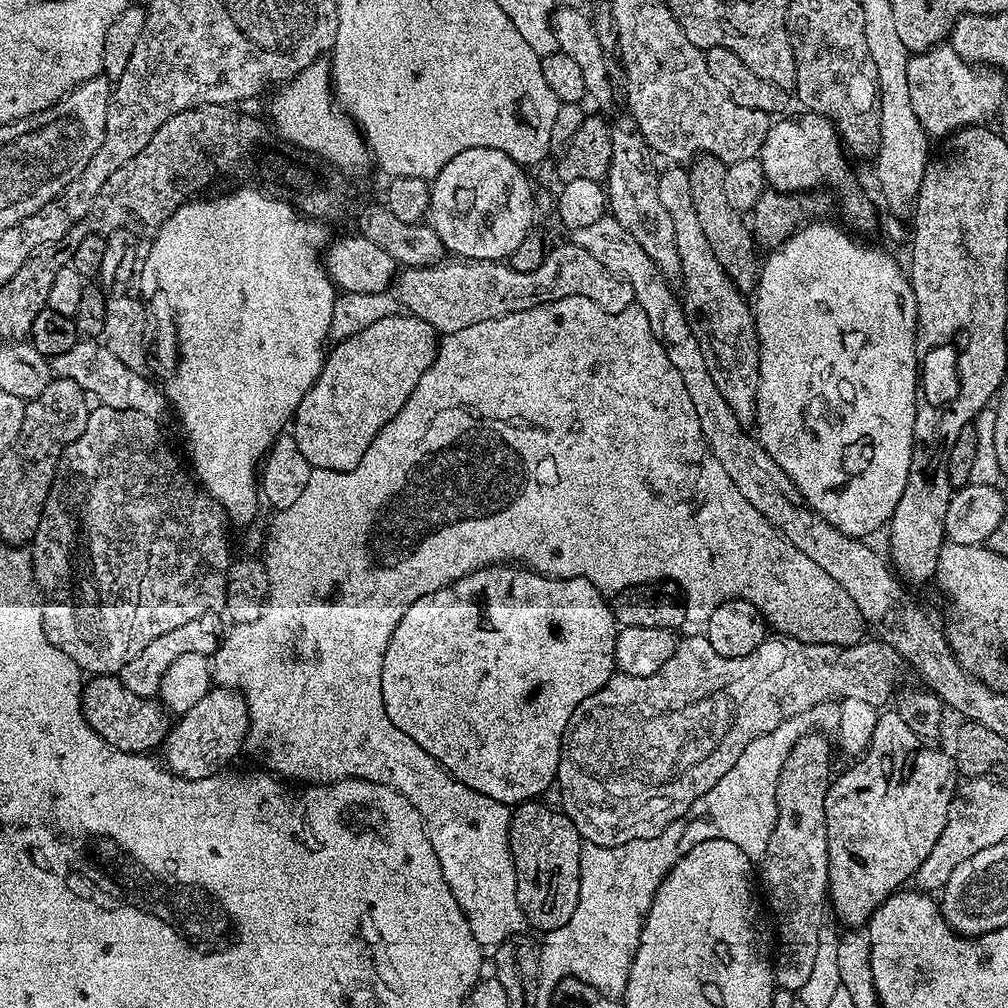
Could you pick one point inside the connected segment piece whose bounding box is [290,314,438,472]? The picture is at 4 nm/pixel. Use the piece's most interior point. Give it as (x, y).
(366, 378)

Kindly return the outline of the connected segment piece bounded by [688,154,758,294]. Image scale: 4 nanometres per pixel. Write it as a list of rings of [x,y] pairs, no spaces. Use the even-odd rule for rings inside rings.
[[[701,154],[695,157],[688,168],[690,198],[694,198],[694,211],[698,213],[698,223],[702,226],[702,234],[706,234],[706,242],[710,242],[710,250],[714,250],[714,258],[718,258],[718,264],[740,292],[752,294],[758,279],[758,245],[749,221],[726,199],[727,169],[728,165],[713,156]]]

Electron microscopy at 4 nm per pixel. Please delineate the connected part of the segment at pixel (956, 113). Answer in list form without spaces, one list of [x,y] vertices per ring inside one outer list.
[[[950,46],[928,48],[907,57],[906,78],[910,86],[910,102],[918,122],[929,137],[947,138],[960,128],[983,125],[995,117],[1006,103],[1005,73],[987,66],[967,64]]]

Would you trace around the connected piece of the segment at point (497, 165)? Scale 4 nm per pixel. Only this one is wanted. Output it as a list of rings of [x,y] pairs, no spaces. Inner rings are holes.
[[[475,148],[462,150],[462,154],[454,154],[446,166],[442,166],[440,173],[431,181],[430,202],[428,203],[427,223],[436,231],[438,238],[442,238],[445,249],[452,252],[453,257],[464,260],[495,260],[507,261],[514,249],[520,245],[522,238],[533,231],[532,211],[536,204],[532,201],[532,184],[521,165],[514,162],[502,150],[489,148]]]

